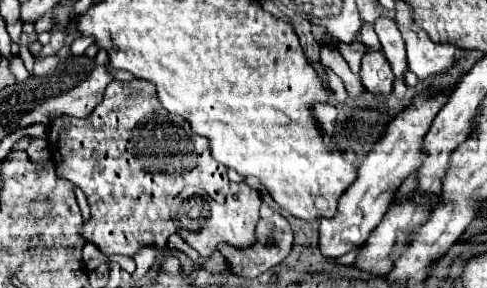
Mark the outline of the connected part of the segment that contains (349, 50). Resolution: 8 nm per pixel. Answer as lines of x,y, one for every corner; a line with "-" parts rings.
355,41
355,43
337,43
337,49
343,53
343,57
349,63
351,71
357,73
359,65
361,65
361,57
365,53
365,45
361,41

